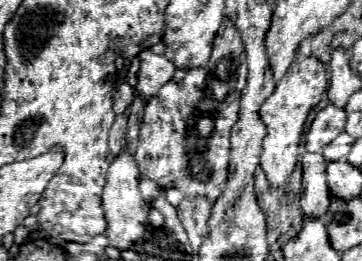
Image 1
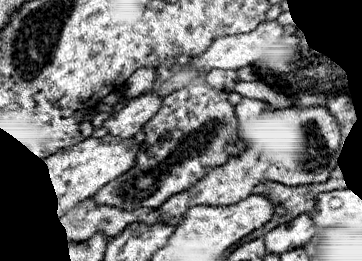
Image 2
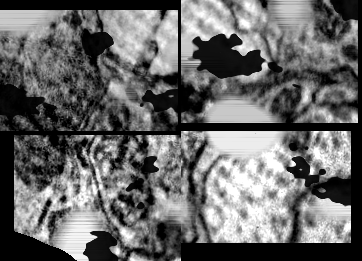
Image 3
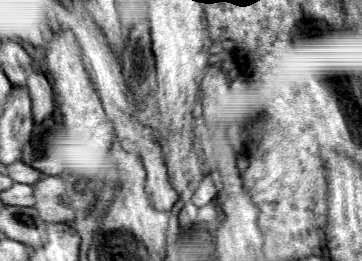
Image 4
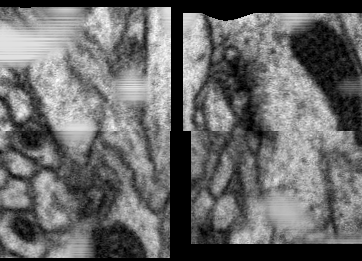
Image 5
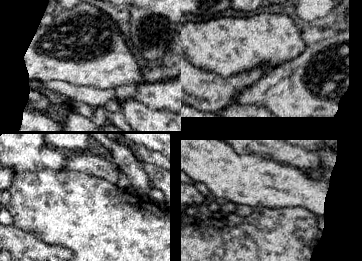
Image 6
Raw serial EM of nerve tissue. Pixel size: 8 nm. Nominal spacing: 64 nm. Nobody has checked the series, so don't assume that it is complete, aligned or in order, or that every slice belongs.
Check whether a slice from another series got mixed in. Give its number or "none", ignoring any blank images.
3

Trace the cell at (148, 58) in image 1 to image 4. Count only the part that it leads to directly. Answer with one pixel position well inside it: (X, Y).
(214, 89)

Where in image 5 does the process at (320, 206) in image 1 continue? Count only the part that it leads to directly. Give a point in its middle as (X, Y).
(57, 208)

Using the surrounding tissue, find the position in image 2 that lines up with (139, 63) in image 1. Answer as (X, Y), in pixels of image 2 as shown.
(112, 115)

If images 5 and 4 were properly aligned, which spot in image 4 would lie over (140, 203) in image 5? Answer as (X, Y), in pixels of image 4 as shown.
(149, 205)

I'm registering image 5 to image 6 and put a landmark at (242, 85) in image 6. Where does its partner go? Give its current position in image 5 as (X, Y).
(106, 78)

